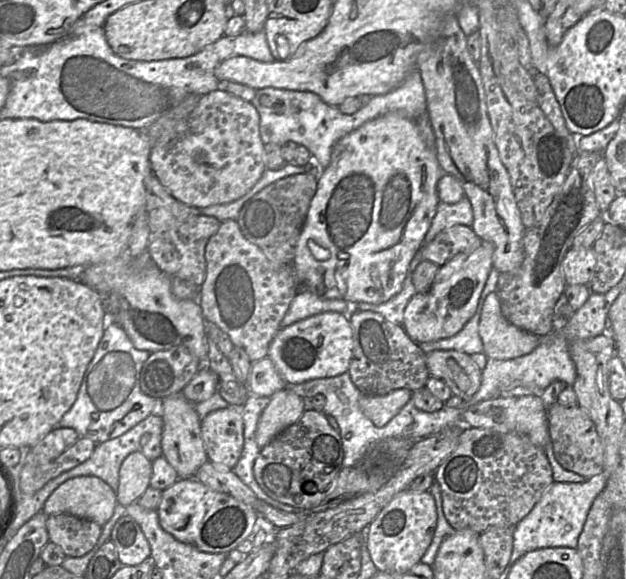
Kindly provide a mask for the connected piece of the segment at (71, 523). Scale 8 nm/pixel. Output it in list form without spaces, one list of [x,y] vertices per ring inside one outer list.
[[[65,513],[48,516],[46,527],[49,541],[60,546],[67,557],[84,556],[102,532],[102,526],[96,522]]]

